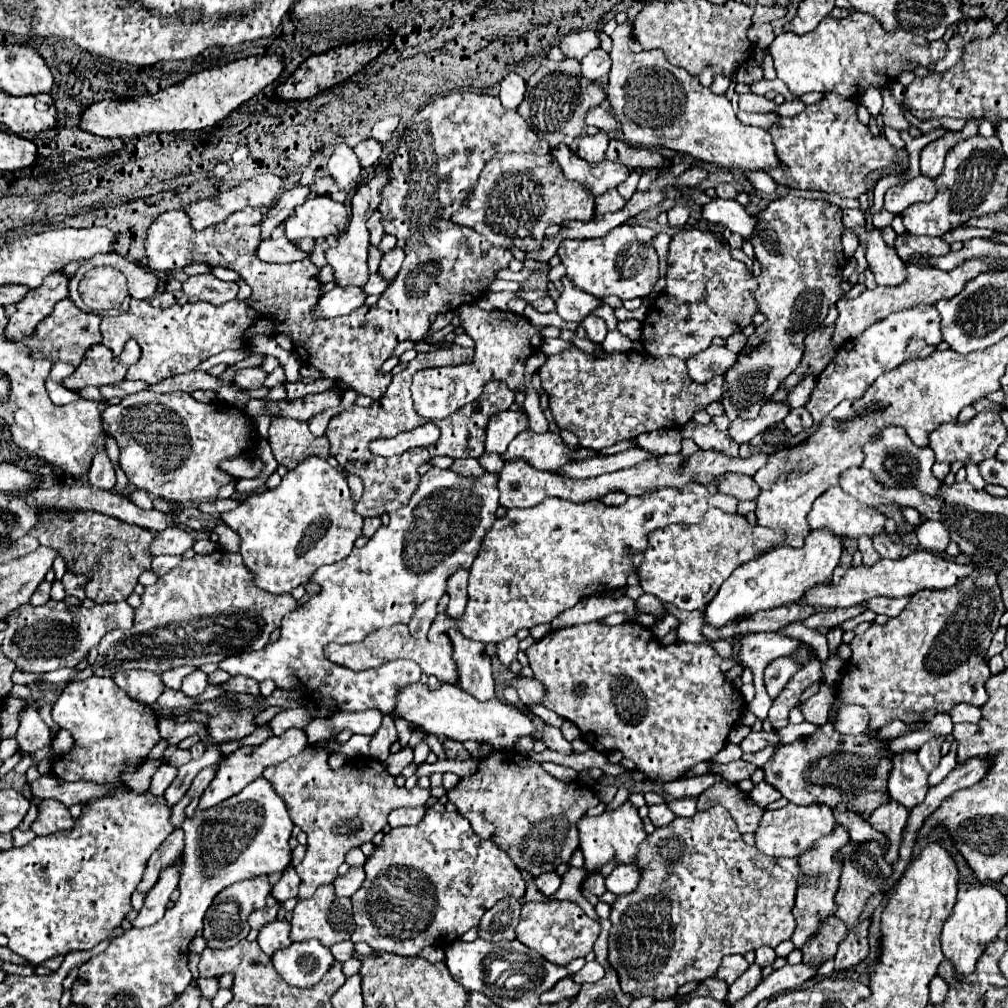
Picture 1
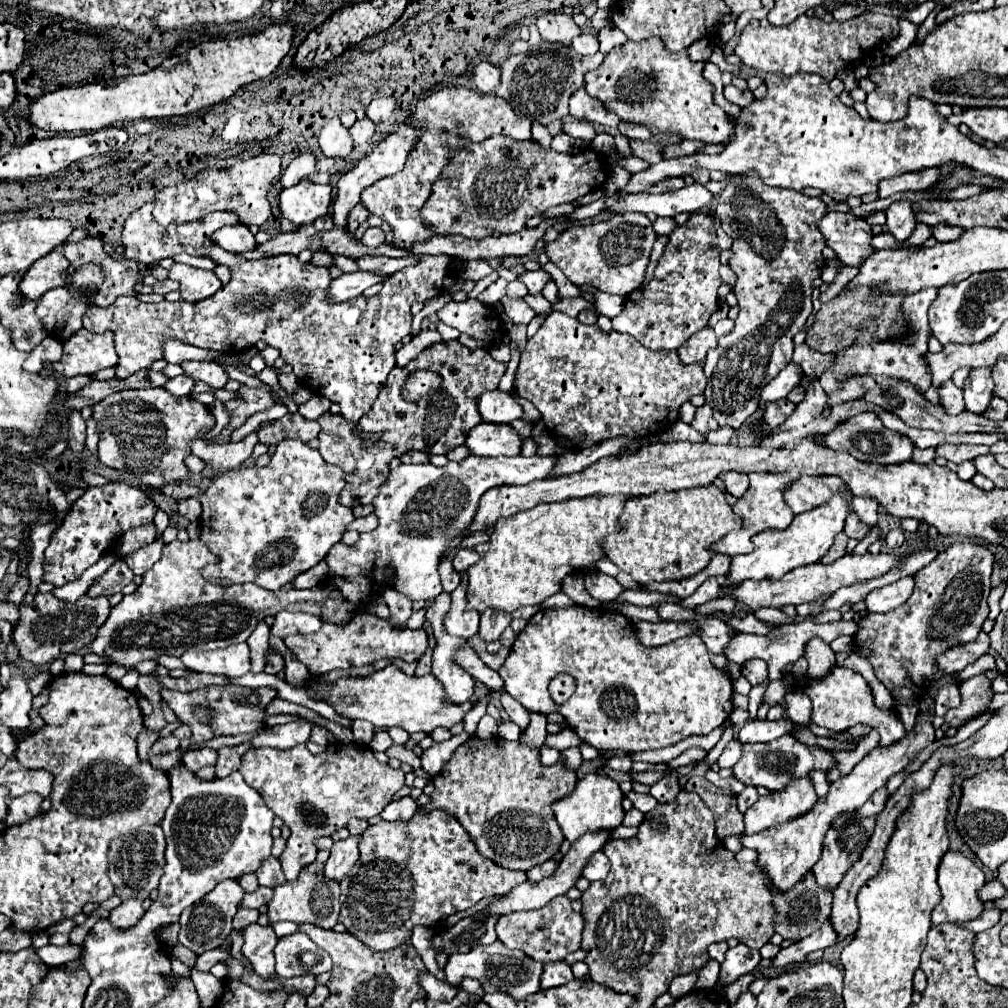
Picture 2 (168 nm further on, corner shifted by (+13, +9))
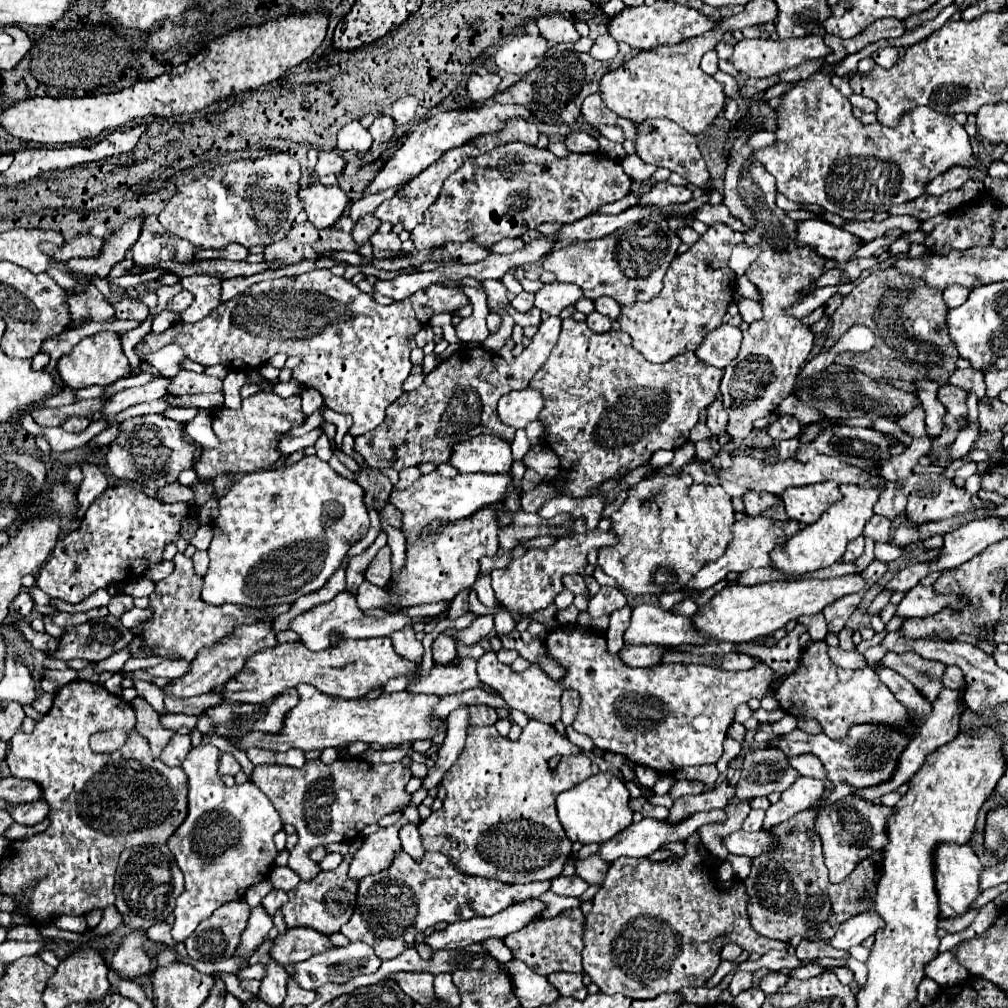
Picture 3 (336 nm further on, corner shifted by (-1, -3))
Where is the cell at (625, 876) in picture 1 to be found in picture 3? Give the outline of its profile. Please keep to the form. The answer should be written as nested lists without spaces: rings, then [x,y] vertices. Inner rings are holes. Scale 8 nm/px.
[[[591,854],[591,856],[585,858],[585,860],[577,860],[575,868],[577,868],[577,874],[579,874],[587,884],[603,886],[605,876],[607,876],[607,870],[609,870],[609,864],[603,862],[599,856]]]

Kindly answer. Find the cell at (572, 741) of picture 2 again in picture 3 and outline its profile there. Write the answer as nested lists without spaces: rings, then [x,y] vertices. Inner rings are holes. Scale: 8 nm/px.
[[[529,720],[523,728],[519,740],[511,742],[501,738],[495,726],[471,728],[467,734],[467,750],[457,758],[457,762],[443,776],[443,786],[447,798],[443,808],[433,812],[427,820],[419,824],[419,834],[427,850],[443,850],[449,858],[465,872],[475,876],[489,876],[511,884],[529,884],[535,880],[551,880],[563,872],[569,860],[573,842],[567,838],[555,808],[557,794],[575,788],[591,776],[591,760],[583,754],[579,746],[561,736],[551,724]],[[553,756],[563,756],[557,770],[549,770],[547,760]]]

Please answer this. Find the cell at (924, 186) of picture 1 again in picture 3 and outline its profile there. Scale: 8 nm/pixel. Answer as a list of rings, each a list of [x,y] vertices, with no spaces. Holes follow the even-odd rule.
[[[955,166],[951,170],[947,170],[947,174],[941,174],[939,178],[931,180],[925,186],[925,194],[929,194],[929,196],[941,196],[941,194],[945,194],[949,190],[961,188],[967,180],[969,180],[969,170],[963,168],[963,166]]]

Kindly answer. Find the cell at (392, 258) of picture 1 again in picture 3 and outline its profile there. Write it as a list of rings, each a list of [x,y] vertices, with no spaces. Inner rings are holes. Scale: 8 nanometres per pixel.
[[[387,232],[387,234],[373,234],[371,236],[371,244],[377,250],[391,250],[391,252],[399,252],[401,250],[401,240],[395,232]]]

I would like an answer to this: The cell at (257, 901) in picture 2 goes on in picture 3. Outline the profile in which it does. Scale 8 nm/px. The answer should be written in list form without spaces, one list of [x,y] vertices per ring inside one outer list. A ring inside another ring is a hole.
[[[271,890],[265,898],[263,898],[263,908],[267,910],[269,916],[273,916],[283,904],[287,902],[287,894],[281,890]]]

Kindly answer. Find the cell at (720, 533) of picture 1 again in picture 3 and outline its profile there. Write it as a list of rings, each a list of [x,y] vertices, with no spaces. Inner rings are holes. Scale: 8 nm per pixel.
[[[715,471],[705,474],[705,478],[709,478],[707,486],[702,482],[680,481],[678,475],[677,492],[661,486],[665,478],[643,480],[629,492],[625,504],[611,514],[611,528],[621,542],[599,550],[599,566],[619,582],[621,590],[655,596],[681,590],[705,562],[719,558],[727,550],[733,536],[731,524],[735,522],[731,496],[719,486]],[[645,484],[651,486],[651,496],[639,500],[639,488],[645,488]]]

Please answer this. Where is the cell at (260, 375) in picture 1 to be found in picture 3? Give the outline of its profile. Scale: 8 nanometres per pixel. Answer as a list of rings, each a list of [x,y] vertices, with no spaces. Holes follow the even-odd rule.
[[[181,370],[169,384],[169,394],[183,396],[183,394],[207,394],[207,392],[219,392],[223,388],[223,380],[197,374],[189,370]]]

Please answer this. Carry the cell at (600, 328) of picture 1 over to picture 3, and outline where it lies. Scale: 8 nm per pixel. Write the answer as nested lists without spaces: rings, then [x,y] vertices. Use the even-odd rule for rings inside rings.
[[[591,312],[587,316],[587,326],[593,330],[593,332],[609,332],[611,330],[611,320],[599,312]]]

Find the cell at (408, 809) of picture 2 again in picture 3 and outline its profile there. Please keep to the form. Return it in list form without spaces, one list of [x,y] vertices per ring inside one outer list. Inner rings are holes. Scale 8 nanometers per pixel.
[[[409,822],[405,824],[401,830],[399,830],[399,838],[401,838],[401,844],[403,844],[403,850],[407,850],[407,854],[411,854],[415,860],[423,858],[423,844],[421,844],[421,836],[419,836],[419,830],[417,830],[417,824]]]

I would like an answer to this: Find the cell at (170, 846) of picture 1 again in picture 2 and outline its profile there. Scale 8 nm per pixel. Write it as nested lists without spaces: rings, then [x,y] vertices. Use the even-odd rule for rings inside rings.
[[[145,824],[137,828],[133,834],[117,836],[107,852],[109,856],[107,876],[115,886],[115,894],[123,900],[137,898],[143,902],[145,898],[149,898],[149,894],[159,886],[159,878],[163,874],[163,866],[165,866],[163,852],[165,852],[165,836],[161,826]]]

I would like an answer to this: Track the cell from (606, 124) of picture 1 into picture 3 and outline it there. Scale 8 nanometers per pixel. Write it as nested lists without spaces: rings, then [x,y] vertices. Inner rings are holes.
[[[591,94],[591,96],[585,98],[581,114],[583,114],[583,120],[589,126],[593,126],[593,128],[599,128],[599,126],[615,126],[617,124],[617,118],[619,118],[615,112],[611,112],[603,104],[603,100],[601,100],[599,94]]]

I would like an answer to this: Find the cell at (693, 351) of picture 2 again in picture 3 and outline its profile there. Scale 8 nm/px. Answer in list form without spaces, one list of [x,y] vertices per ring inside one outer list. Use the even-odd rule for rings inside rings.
[[[729,324],[719,326],[719,330],[713,330],[703,340],[703,346],[695,350],[695,356],[699,356],[701,362],[711,364],[715,368],[727,368],[731,360],[735,358],[741,344],[741,330],[733,328]]]

